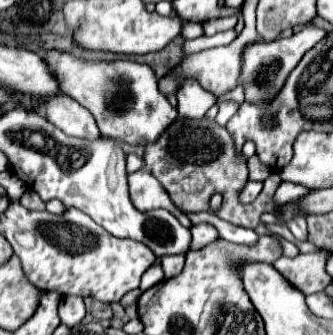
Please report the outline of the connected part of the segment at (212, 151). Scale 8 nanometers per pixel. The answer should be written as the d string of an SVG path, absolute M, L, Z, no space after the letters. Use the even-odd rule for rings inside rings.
M177 118L159 138L155 144L145 144L145 166L151 170L151 174L161 182L161 186L167 190L173 204L189 214L189 212L209 212L209 198L213 194L223 194L223 204L215 212L221 220L227 220L241 228L257 228L259 216L265 212L271 212L277 216L277 210L281 208L275 204L273 196L279 184L280 176L273 174L264 182L264 188L256 201L249 204L241 204L239 194L241 188L247 182L247 158L241 154L237 156L237 150L233 148L233 140L229 138L229 132L225 126L219 126L215 120L185 120ZM193 174L193 190L183 190L183 180Z

